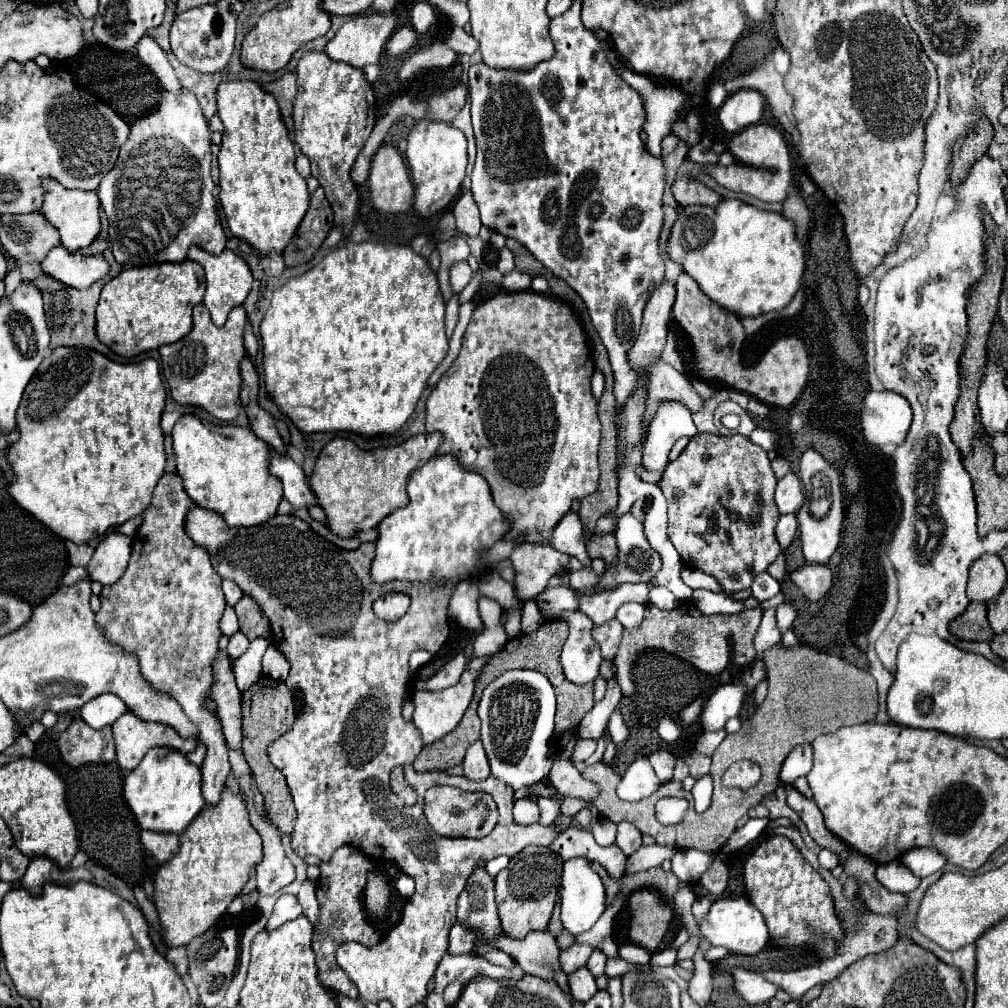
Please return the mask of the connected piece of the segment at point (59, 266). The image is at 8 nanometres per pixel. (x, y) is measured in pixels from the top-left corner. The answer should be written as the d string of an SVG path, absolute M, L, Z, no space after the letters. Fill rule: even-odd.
M60 245L54 247L44 257L44 261L40 263L40 269L42 273L50 275L52 279L68 287L74 287L74 289L86 289L110 271L102 255L90 257L82 253L68 253Z

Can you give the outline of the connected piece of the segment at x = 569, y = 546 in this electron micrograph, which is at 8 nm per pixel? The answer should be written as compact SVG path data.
M570 511L564 515L564 519L556 525L556 529L550 537L550 545L560 553L576 557L578 561L584 563L585 568L591 568L592 560L584 549L582 523L580 523L580 517L576 513Z

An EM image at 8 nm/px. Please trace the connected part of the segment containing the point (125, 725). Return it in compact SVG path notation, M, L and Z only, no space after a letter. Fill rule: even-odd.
M130 711L124 713L112 725L112 731L114 731L118 763L124 771L132 771L136 765L140 765L142 757L152 747L170 747L178 749L184 755L196 749L194 739L182 739L172 727L164 723L142 721Z

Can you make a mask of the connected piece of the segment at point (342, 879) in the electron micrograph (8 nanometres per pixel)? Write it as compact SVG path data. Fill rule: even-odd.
M342 845L334 851L330 863L320 865L322 873L316 885L316 899L320 903L320 917L314 927L312 949L316 957L316 965L320 971L320 981L328 985L332 991L338 991L350 999L358 999L358 989L350 981L350 977L336 963L336 947L342 941L356 941L365 946L374 946L380 941L380 929L376 929L374 921L370 921L368 911L364 907L362 895L366 887L366 877L374 869L374 865L354 847Z

